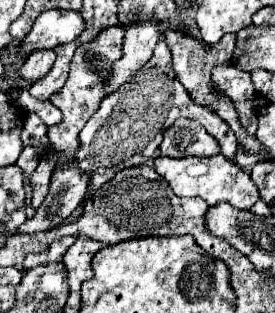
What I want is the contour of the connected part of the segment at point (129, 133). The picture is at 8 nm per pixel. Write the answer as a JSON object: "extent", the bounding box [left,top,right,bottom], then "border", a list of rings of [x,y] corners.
{"extent":[75,41,237,197],"border":[[[159,41],[151,61],[143,69],[139,69],[127,83],[123,83],[119,91],[109,93],[101,101],[99,111],[87,121],[79,135],[81,149],[77,151],[75,159],[81,171],[91,177],[87,197],[91,197],[103,183],[113,179],[117,171],[149,161],[163,139],[161,133],[173,121],[183,117],[201,123],[207,133],[211,133],[219,141],[221,153],[227,155],[227,159],[233,159],[237,149],[235,135],[231,135],[231,129],[227,127],[227,123],[223,123],[223,119],[219,119],[219,115],[199,107],[197,103],[193,103],[191,95],[183,91],[183,85],[179,83],[179,79],[175,79],[175,71],[171,69],[171,51],[167,51],[167,45]]]}

